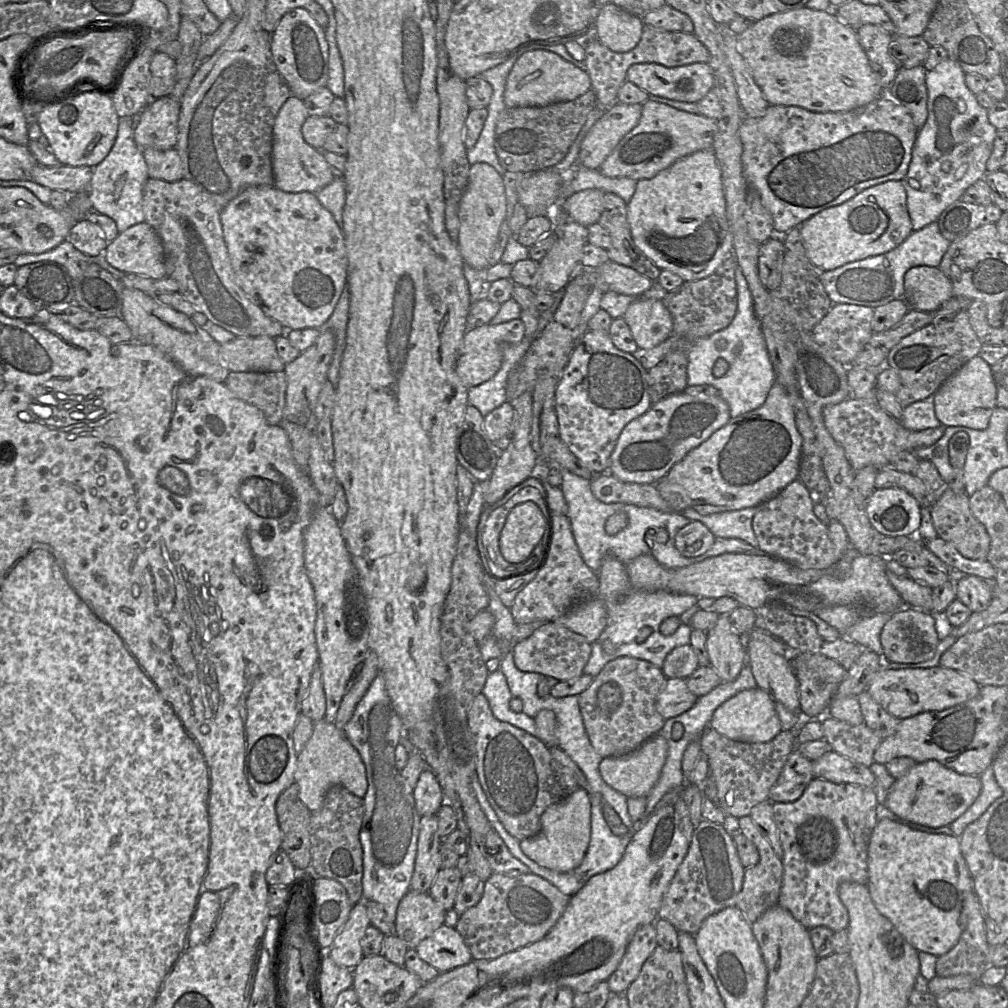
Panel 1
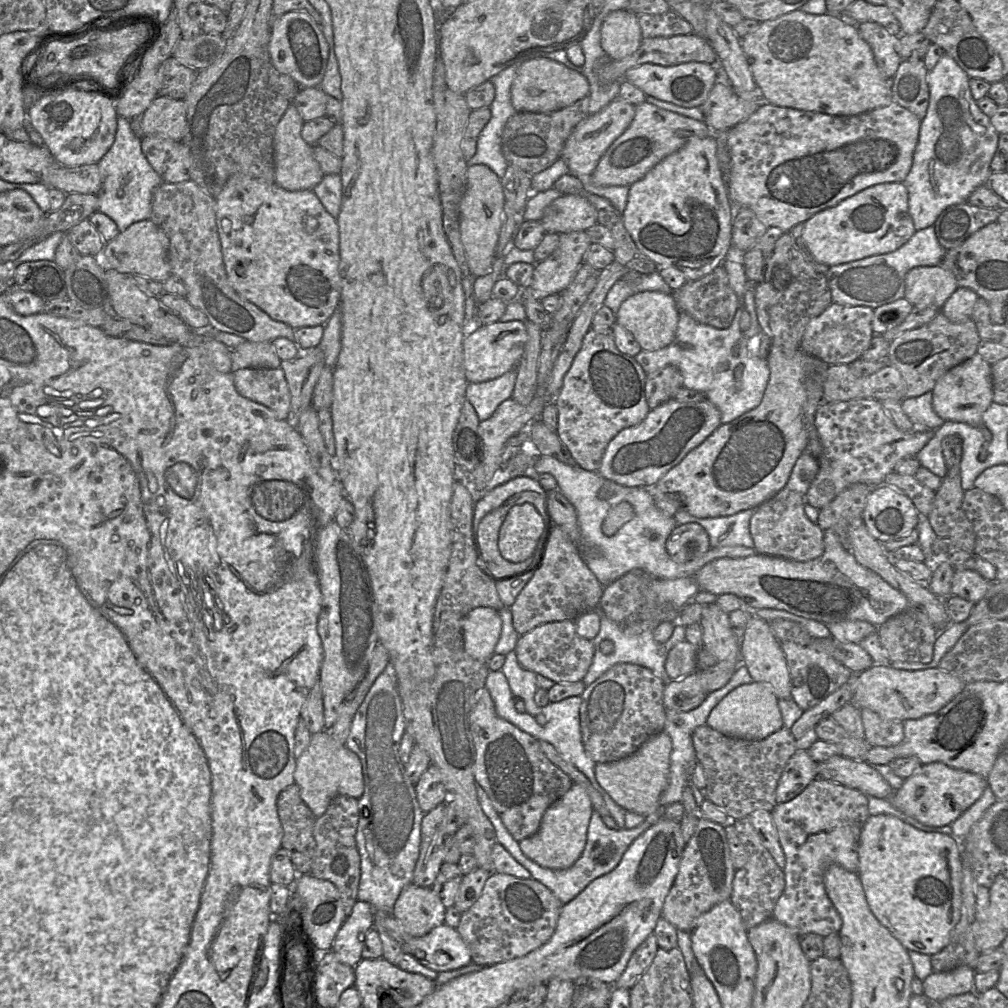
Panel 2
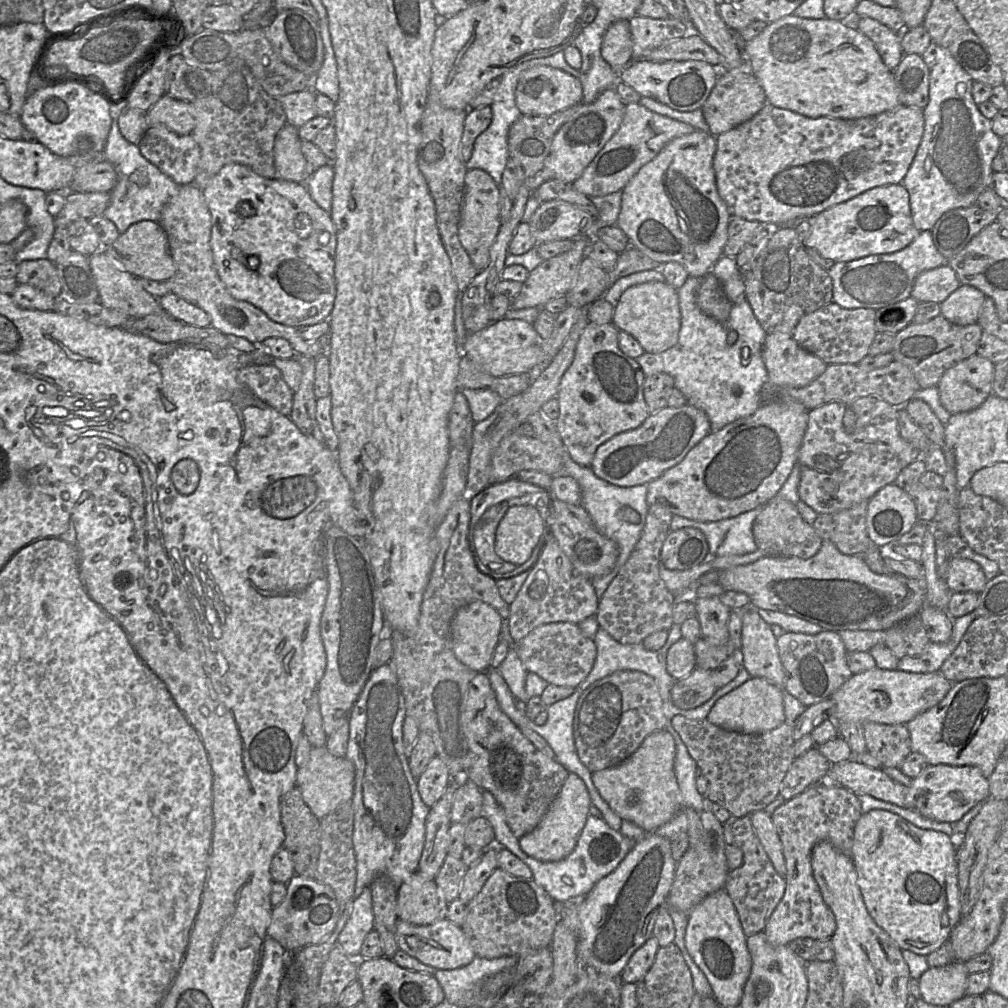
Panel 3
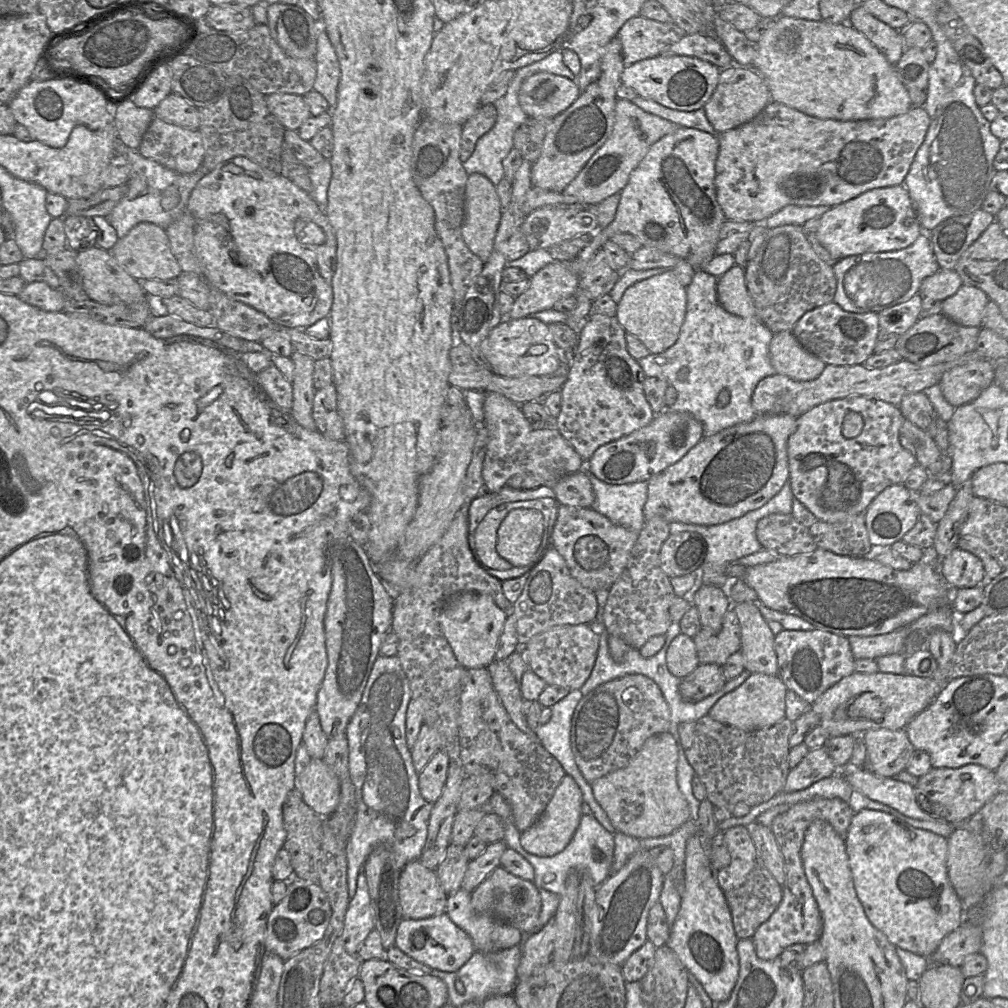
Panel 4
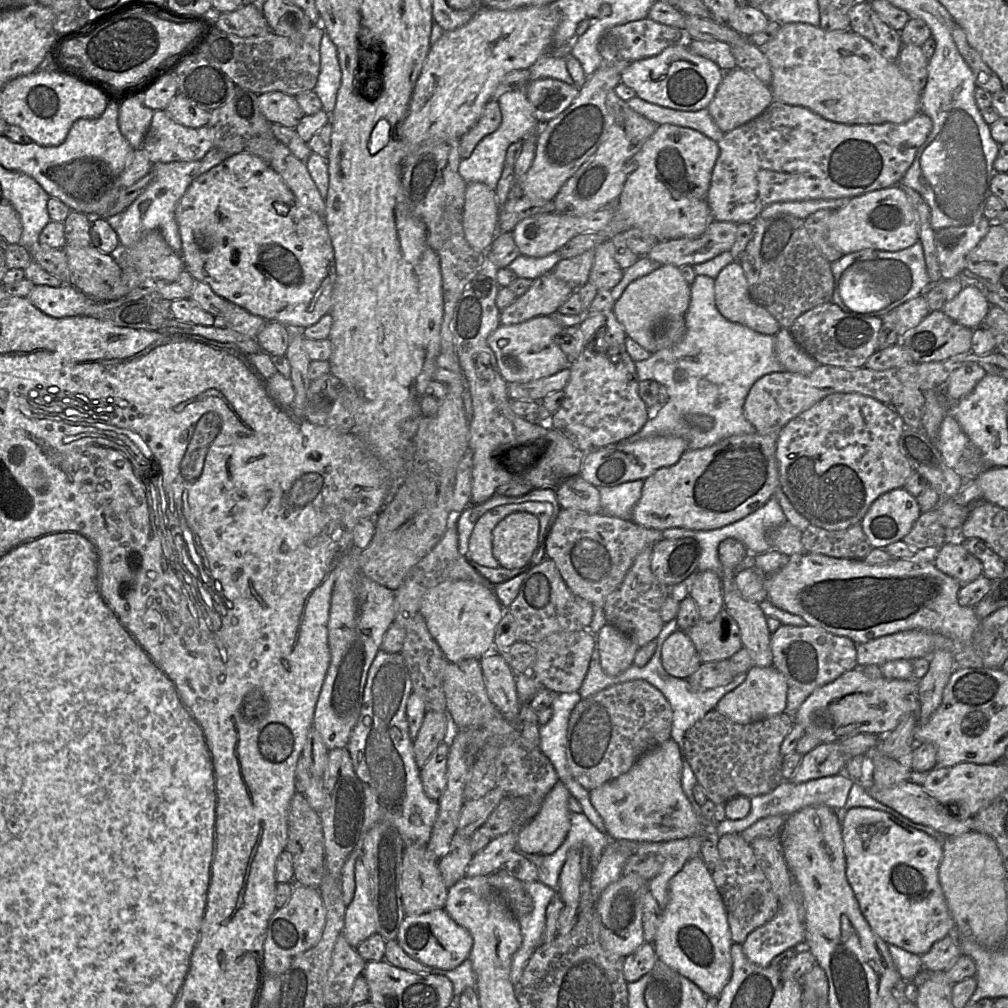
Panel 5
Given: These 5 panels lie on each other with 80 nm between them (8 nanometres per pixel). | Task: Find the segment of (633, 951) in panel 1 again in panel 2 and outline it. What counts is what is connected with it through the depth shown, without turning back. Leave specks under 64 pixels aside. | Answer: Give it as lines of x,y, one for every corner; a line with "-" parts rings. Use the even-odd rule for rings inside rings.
652,933
635,949
613,988
631,989
651,965
658,948
657,939

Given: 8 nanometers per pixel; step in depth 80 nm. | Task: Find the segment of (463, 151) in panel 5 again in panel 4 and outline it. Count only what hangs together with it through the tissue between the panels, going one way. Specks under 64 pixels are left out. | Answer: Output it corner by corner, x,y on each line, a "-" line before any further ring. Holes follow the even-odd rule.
486,104
481,105
463,124
459,154
462,163
470,158
477,140
492,129
496,120
496,107
494,104

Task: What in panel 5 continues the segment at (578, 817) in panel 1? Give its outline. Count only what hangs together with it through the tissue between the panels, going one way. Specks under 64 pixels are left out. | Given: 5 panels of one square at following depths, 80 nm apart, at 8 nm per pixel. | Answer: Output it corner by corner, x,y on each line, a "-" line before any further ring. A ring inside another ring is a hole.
561,781
554,785
536,817
517,830
517,846
521,851
549,855
562,845
571,827
570,796

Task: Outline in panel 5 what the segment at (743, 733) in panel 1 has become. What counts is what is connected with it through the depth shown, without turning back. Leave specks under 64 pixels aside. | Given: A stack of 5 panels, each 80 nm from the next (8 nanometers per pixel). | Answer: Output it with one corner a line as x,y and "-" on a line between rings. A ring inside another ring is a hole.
773,665
753,666
747,672
745,681
724,695
714,709
735,723
749,724
784,712
788,688
786,678

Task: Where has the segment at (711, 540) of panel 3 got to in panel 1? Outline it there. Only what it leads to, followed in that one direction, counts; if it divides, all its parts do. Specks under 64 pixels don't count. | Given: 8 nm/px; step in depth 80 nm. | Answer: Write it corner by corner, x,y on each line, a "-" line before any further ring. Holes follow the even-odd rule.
757,507
700,515
692,509
681,513
691,521
704,524
716,539
740,539
757,549
757,539
753,532
752,520

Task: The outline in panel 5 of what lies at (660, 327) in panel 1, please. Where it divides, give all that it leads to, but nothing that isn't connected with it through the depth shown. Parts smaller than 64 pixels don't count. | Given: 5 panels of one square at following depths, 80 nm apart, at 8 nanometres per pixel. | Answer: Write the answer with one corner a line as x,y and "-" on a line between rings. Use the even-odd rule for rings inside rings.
661,265
658,269
630,283
621,297
615,302
613,312
618,322
623,326
627,337
632,338
652,354
659,350
655,337
658,324
665,319
684,317
688,310
690,300
691,285
685,281
679,267
674,265

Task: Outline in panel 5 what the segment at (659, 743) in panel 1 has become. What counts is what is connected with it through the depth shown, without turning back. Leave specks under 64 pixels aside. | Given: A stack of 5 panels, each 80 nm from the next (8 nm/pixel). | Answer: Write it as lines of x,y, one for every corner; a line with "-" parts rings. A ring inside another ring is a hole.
670,738
644,753
626,773
589,792
611,840
661,842
715,835
711,824
695,813
682,789
682,766
679,746

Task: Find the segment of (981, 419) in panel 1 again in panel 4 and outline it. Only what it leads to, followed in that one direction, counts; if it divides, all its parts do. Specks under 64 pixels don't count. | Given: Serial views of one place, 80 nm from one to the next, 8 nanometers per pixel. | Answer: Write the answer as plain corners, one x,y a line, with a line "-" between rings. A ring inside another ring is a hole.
979,359
956,366
942,376
939,382
946,401
953,407
974,401
994,382
995,367
987,359

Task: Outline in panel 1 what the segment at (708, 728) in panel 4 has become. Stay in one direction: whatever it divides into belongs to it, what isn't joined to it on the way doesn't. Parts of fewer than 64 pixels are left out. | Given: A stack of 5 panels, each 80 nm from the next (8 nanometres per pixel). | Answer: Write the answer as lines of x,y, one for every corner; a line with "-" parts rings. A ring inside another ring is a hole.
712,728
700,736
702,756
709,766
708,779
716,787
716,805
728,817
739,819
750,816
752,808
769,800
770,789
776,783
788,757
796,749
796,732
782,730
764,743
746,743
725,737

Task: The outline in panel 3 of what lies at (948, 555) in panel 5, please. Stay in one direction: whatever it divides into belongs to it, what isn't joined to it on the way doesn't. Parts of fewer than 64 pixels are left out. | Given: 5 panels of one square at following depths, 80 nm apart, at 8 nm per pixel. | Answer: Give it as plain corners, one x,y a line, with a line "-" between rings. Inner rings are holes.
963,558
951,559
946,583
953,593
975,592
980,594
986,582
985,574
978,563

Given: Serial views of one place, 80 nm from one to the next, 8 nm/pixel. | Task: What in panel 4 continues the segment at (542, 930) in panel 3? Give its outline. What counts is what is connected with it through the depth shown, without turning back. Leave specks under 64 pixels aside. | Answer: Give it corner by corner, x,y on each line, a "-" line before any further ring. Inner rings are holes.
497,867
471,893
471,905
475,912
489,914
506,922
525,934
534,934
537,930
537,920
541,911
541,896
533,881
517,877
503,867

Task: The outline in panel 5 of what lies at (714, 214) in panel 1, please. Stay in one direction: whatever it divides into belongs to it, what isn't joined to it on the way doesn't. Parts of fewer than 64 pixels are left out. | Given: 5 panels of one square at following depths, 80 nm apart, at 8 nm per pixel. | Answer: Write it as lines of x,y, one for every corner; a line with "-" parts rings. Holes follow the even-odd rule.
661,124
645,141
641,149
627,162
627,179
617,198
614,217
600,232
600,242
611,240
618,233
639,228
653,235
658,242
701,236
713,222
707,195
713,168
719,157
718,142
699,131
672,124
-
592,248
576,257
562,259
552,268
551,273
577,290
588,282
594,257
595,248

